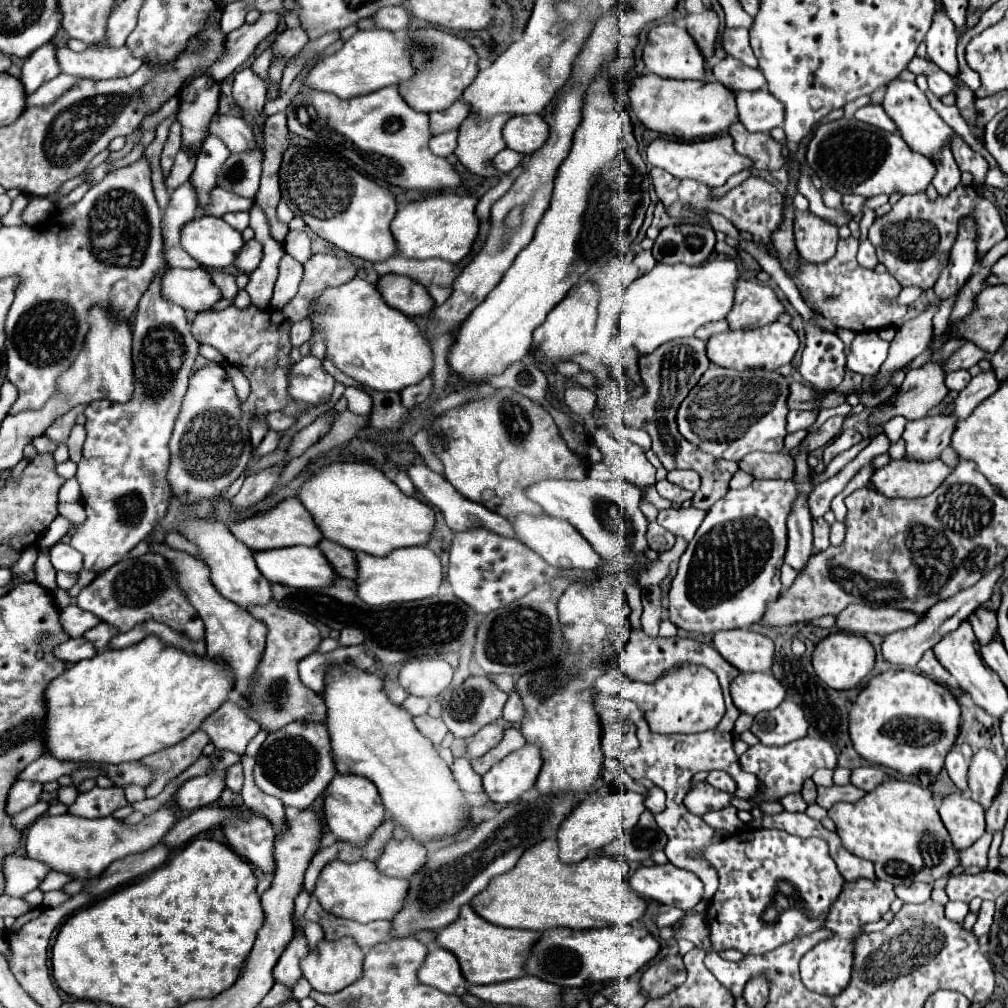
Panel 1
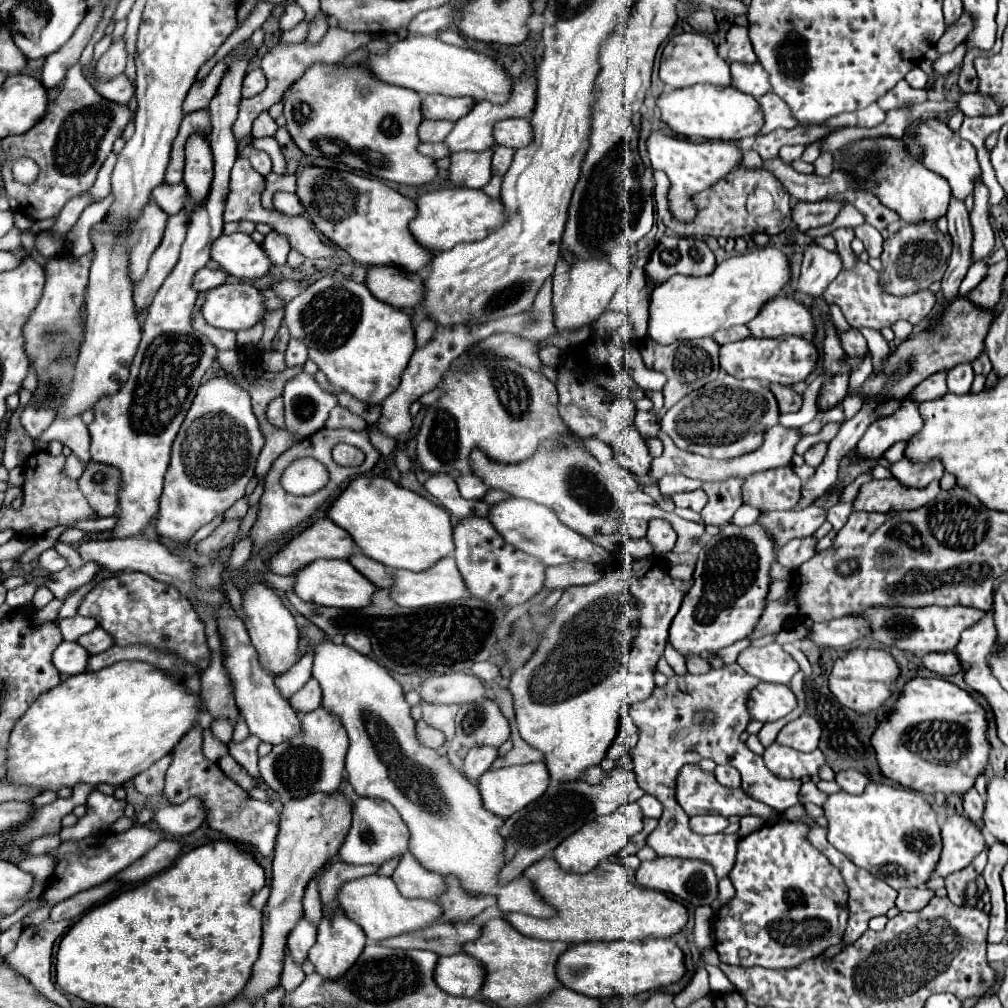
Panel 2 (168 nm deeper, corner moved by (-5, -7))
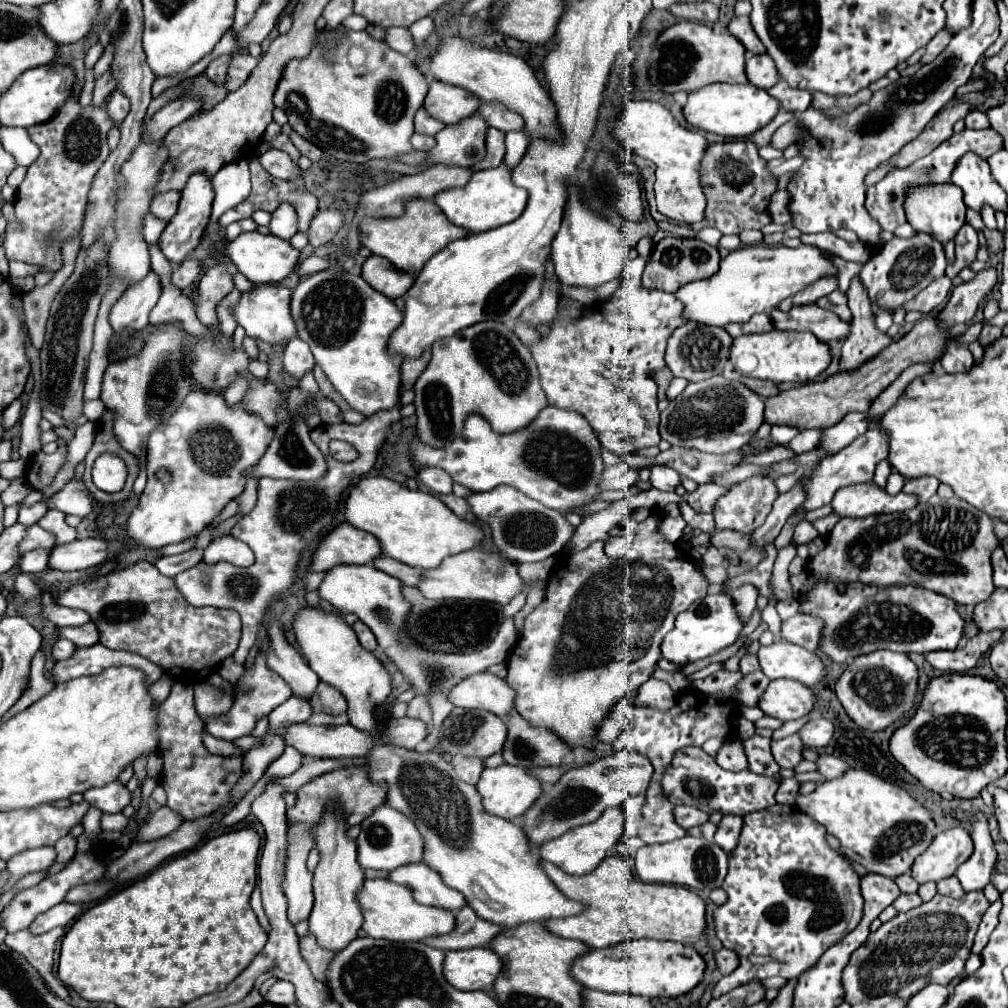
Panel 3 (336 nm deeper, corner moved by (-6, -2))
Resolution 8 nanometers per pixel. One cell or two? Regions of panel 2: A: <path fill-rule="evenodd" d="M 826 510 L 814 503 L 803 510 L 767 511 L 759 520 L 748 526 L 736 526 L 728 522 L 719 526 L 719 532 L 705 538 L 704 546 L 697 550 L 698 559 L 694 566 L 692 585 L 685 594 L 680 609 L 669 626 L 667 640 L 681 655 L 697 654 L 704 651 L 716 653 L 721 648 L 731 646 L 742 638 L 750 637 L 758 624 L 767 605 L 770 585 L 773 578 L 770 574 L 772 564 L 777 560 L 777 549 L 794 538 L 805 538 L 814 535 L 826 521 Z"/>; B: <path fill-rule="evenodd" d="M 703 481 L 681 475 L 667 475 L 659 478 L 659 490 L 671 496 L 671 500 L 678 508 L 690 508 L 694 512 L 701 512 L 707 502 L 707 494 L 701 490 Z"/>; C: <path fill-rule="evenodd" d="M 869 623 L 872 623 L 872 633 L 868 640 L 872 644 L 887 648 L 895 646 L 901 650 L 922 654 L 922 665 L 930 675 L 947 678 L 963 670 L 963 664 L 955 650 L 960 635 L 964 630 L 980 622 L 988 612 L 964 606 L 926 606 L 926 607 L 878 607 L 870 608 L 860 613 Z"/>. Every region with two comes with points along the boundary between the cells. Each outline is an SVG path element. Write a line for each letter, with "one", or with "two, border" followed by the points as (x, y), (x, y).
A: two, border (759, 520), (761, 525), (771, 535), (777, 548)
B: two, border (700, 489), (680, 491), (670, 495)
C: two, border (952, 651), (942, 650), (940, 652), (925, 652), (922, 654)

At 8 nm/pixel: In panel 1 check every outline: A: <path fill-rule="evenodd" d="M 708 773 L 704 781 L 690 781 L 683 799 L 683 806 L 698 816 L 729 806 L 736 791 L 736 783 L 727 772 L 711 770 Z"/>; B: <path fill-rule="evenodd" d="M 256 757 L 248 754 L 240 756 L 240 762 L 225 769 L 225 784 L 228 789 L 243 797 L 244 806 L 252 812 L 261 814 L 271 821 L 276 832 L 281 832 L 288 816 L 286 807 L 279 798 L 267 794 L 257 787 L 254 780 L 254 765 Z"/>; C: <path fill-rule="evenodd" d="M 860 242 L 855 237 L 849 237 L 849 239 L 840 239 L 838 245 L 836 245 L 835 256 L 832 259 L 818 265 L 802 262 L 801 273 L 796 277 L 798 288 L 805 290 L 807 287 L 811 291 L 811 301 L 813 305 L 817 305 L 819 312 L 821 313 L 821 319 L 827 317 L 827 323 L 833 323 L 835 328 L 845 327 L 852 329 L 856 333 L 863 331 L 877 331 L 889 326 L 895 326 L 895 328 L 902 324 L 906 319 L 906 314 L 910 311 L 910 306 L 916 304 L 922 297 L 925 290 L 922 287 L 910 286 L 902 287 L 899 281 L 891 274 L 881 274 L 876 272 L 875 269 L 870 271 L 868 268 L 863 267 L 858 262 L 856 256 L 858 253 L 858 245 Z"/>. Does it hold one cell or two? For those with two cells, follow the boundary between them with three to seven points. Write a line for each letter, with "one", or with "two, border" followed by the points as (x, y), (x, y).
A: two, border (705, 780), (719, 788), (732, 794)
B: two, border (240, 762), (243, 773), (240, 792)
C: two, border (902, 287), (896, 299), (899, 302), (910, 305)

